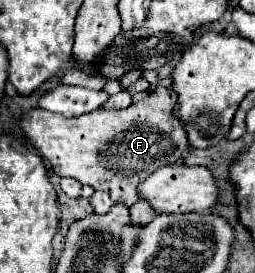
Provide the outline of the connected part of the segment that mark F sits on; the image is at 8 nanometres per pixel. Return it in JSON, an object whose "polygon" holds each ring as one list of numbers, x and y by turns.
{"polygon":[[157,86,141,102,125,110,99,108,77,118,63,118,37,108,23,116,21,128,59,176,71,176,95,190,107,190,113,202,123,200,129,208,137,206,137,218,133,222,147,224,157,212,151,212,151,206,139,198,139,182,159,166,179,162,183,150,189,146,183,124,173,116,175,102,177,94,173,90]]}

